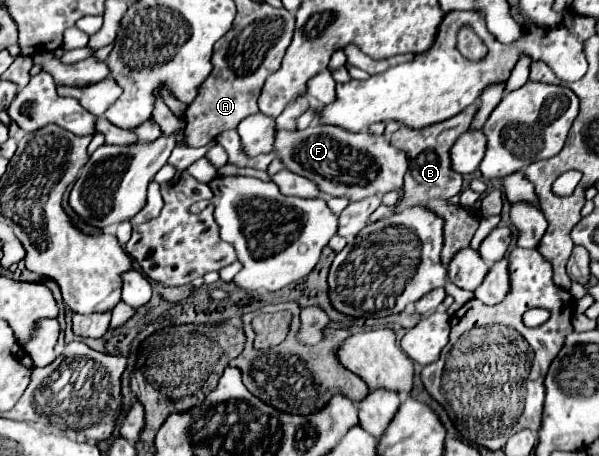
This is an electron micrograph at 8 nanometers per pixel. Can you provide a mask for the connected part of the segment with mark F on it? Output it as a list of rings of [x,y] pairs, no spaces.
[[[311,125],[305,131],[281,129],[275,133],[275,153],[283,165],[319,185],[319,189],[331,197],[345,197],[349,201],[361,201],[369,195],[385,195],[403,185],[407,171],[407,155],[395,149],[385,135],[347,133],[347,129],[331,125]]]

